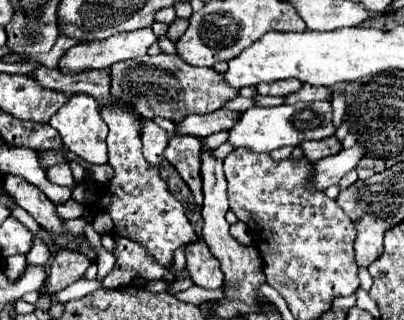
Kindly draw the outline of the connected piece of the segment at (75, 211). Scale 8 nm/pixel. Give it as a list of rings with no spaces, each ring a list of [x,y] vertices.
[[[68,200],[66,204],[56,206],[56,210],[58,210],[58,214],[60,214],[64,220],[70,220],[70,218],[80,218],[82,212],[84,212],[84,206],[78,204],[78,202],[74,202],[74,200]]]

